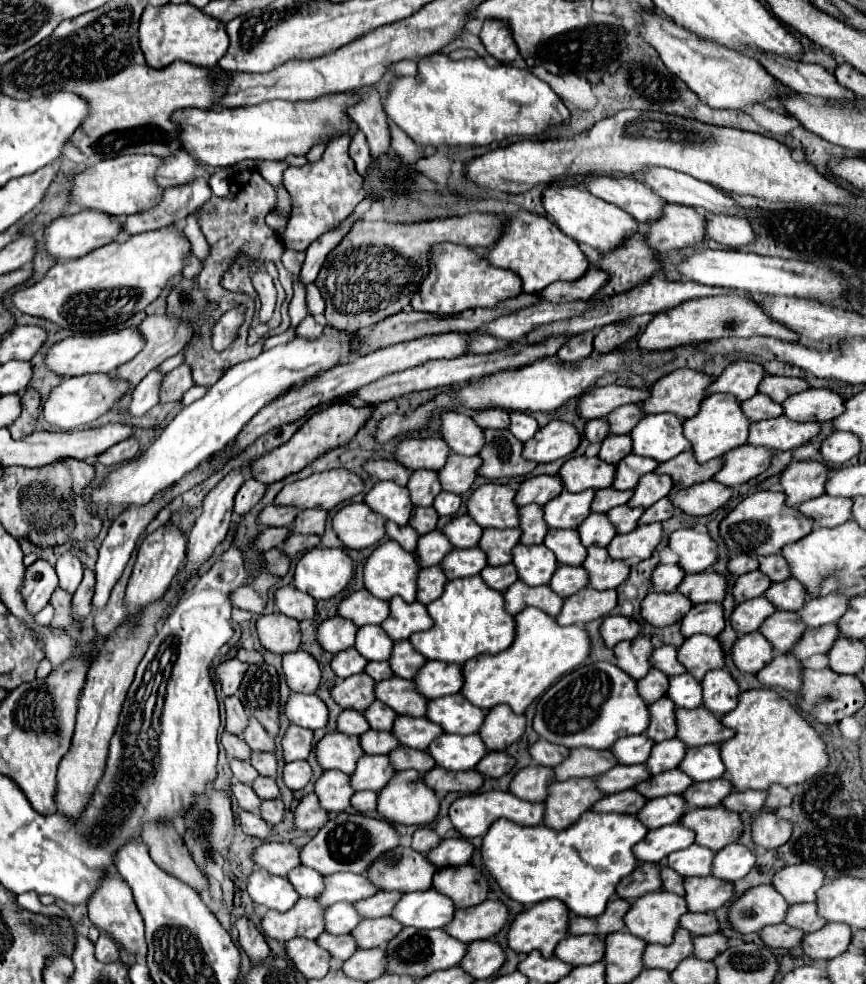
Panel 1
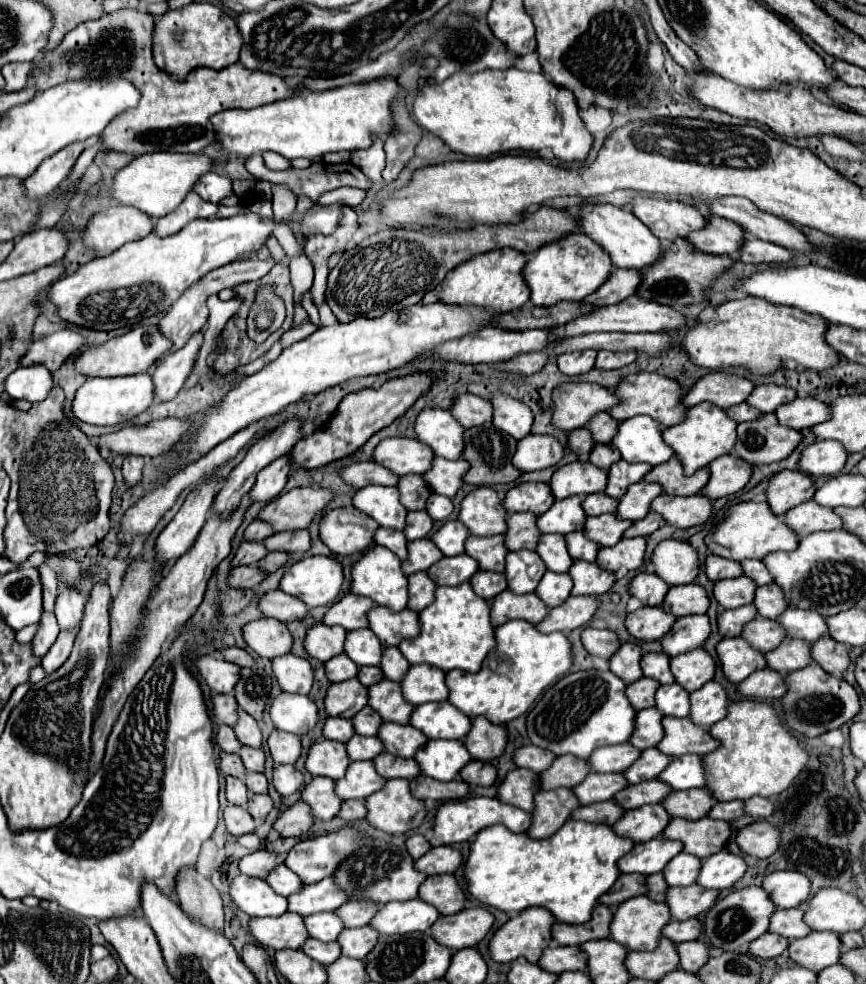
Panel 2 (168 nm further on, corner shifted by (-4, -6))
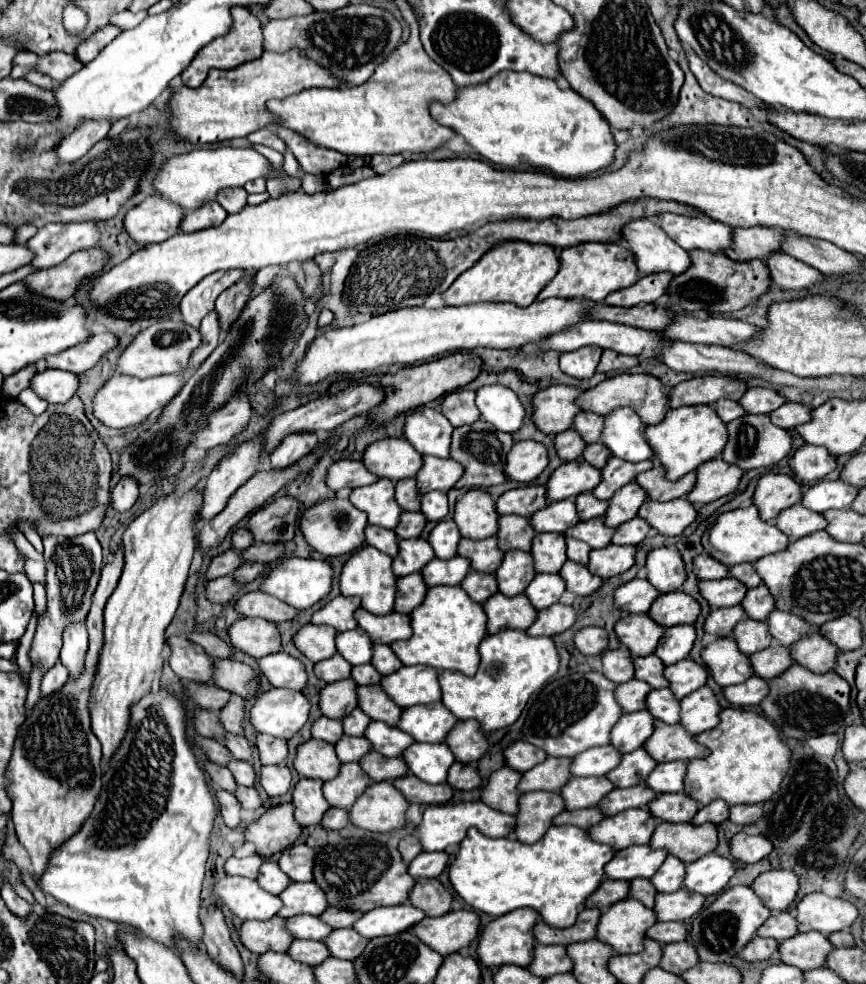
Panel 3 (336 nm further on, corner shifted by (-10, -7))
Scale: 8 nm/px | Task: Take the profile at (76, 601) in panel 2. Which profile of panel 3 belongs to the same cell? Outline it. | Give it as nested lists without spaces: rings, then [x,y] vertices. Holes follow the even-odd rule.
[[[68,623],[64,629],[64,645],[60,651],[60,661],[68,667],[70,677],[78,677],[84,667],[84,657],[88,649],[88,631],[86,623]]]

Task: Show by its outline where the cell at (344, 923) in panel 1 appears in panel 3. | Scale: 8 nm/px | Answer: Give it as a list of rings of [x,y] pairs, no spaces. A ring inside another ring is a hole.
[[[314,915],[290,917],[288,923],[286,923],[286,929],[296,939],[312,939],[312,941],[324,941],[334,931],[320,917],[314,917]]]

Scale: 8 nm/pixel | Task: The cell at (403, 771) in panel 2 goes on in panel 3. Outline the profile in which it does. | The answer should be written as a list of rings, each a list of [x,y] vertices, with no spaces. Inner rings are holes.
[[[376,751],[364,755],[364,759],[360,759],[360,765],[374,781],[394,781],[408,775],[408,765],[404,765],[402,757],[388,759]]]

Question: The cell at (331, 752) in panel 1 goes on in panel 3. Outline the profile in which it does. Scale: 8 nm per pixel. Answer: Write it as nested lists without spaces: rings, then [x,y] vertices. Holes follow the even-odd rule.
[[[310,739],[298,747],[294,769],[302,777],[330,781],[340,773],[340,759],[336,755],[334,745]]]

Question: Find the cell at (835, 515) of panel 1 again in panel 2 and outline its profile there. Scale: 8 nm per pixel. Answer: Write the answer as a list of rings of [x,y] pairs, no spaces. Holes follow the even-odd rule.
[[[814,500],[794,506],[782,516],[782,520],[798,534],[798,538],[820,530],[838,530],[842,526],[842,520],[834,514],[834,510],[818,506]]]

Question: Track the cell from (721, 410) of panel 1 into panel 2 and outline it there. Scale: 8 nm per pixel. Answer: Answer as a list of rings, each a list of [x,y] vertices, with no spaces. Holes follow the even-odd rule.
[[[698,404],[686,410],[686,418],[670,428],[662,430],[662,438],[674,450],[684,468],[684,476],[694,474],[698,468],[708,466],[714,458],[730,454],[736,438],[736,422],[726,418],[726,412],[714,404]]]

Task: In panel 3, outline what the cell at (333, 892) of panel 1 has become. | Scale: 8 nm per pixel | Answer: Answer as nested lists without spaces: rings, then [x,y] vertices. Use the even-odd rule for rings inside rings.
[[[290,883],[286,891],[278,895],[282,899],[280,917],[292,917],[292,915],[322,915],[322,911],[328,909],[328,899],[324,899],[324,891],[316,887],[316,883]]]

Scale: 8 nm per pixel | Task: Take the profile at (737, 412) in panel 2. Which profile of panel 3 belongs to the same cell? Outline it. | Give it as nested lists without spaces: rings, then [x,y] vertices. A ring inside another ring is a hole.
[[[720,399],[720,403],[714,403],[714,409],[724,423],[730,423],[732,419],[738,419],[738,417],[746,415],[746,411],[740,407],[740,403],[730,401],[730,399]]]

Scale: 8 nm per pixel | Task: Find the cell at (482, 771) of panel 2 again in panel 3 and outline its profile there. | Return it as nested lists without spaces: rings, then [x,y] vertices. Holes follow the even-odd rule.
[[[456,761],[452,765],[452,769],[448,771],[448,783],[454,787],[454,789],[464,789],[464,791],[470,791],[470,789],[476,789],[482,785],[482,779],[480,779],[480,773],[476,767],[472,765],[464,765],[460,761]]]

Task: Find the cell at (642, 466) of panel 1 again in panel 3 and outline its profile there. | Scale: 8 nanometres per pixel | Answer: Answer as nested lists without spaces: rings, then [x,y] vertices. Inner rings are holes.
[[[610,457],[606,467],[602,469],[602,483],[592,491],[598,499],[612,499],[612,495],[628,485],[630,481],[636,479],[636,475],[640,475],[642,471],[648,471],[652,469],[654,463],[652,461],[640,461],[640,463],[630,463],[630,461],[624,461],[624,459],[618,459],[618,457]]]

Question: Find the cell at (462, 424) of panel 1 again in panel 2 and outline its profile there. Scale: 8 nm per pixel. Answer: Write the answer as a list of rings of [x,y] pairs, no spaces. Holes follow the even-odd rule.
[[[424,408],[414,422],[416,440],[430,446],[434,456],[442,456],[446,460],[458,460],[462,456],[462,434],[464,428],[454,422],[454,416],[448,410],[440,408]]]

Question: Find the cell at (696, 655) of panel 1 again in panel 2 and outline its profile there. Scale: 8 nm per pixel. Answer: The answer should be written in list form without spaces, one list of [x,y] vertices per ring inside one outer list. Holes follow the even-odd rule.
[[[694,648],[694,650],[686,652],[686,654],[670,658],[670,670],[672,670],[676,682],[684,690],[694,692],[702,684],[706,684],[706,682],[710,682],[714,678],[716,662],[712,660],[712,656],[706,650]]]

